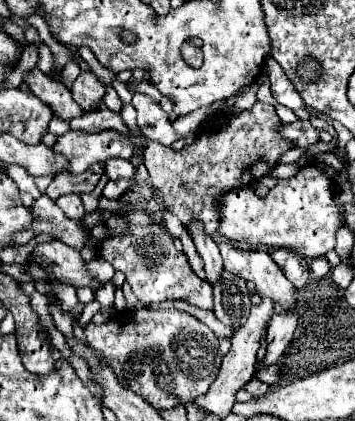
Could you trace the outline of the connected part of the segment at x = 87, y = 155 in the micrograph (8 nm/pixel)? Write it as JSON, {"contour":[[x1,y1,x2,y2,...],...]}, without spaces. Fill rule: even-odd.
{"contour":[[104,130,96,134,66,132,52,146,54,152,62,154,68,160,68,174,82,174,88,166,104,162,106,158,132,158,134,140,116,130]]}

